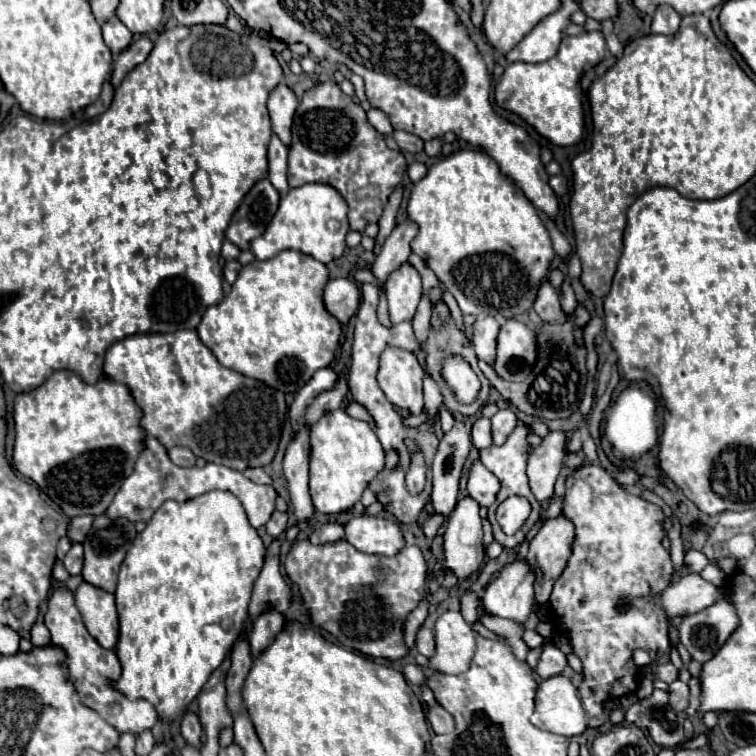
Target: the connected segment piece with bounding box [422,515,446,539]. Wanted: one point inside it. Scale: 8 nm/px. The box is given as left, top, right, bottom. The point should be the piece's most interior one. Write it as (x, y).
(429, 526)

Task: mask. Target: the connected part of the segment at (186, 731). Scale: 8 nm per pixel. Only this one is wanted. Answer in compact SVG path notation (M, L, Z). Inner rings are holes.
M186 711L182 715L182 721L180 721L180 731L182 731L182 737L186 739L186 743L194 745L200 749L200 735L202 735L202 727L200 727L200 719L194 711Z

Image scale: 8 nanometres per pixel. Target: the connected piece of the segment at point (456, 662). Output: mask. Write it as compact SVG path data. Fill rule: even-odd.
M444 611L434 627L436 653L430 667L440 673L458 675L470 667L476 651L476 633L458 611Z

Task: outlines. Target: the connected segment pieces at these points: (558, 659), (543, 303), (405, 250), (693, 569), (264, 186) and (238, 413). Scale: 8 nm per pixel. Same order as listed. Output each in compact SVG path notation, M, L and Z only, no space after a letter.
M548 643L548 645L544 647L544 653L542 653L540 661L538 661L536 671L538 671L538 675L540 675L542 679L548 679L548 677L560 675L566 665L568 665L566 653L562 653L554 643Z
M550 281L542 283L538 297L536 297L536 303L534 303L534 311L538 313L538 317L542 321L564 321L566 313L562 311L558 295L556 295L554 287L550 285Z
M408 219L394 227L392 235L386 239L380 255L376 257L376 261L372 265L372 273L380 281L386 281L386 277L394 269L398 269L404 261L408 261L408 255L412 253L410 241L416 237L416 233L418 233L418 225Z
M688 547L686 557L684 557L686 571L690 571L690 573L700 573L700 571L702 571L702 569L704 569L708 563L710 563L710 561L708 561L708 557L706 557L702 551Z
M268 179L258 181L234 213L234 223L230 223L226 231L228 241L232 241L242 251L250 249L250 241L260 237L274 217L278 201L280 193L272 187L272 183Z
M182 329L176 333L138 333L114 343L106 351L104 373L114 381L120 381L130 387L138 407L142 409L142 427L156 437L166 449L184 445L216 465L226 465L236 471L250 467L264 467L272 463L280 435L282 423L286 419L286 399L278 389L268 387L266 383L226 369L218 363L214 353L200 341L194 329Z

